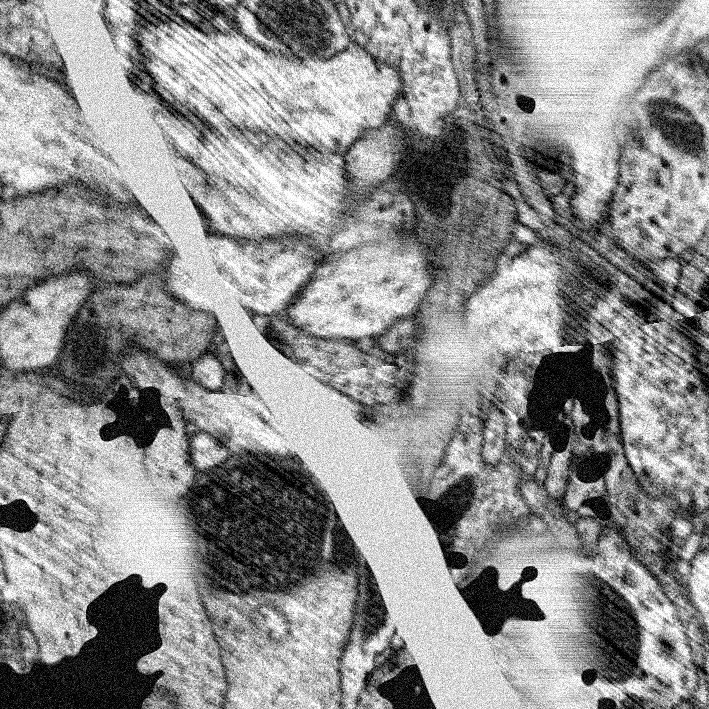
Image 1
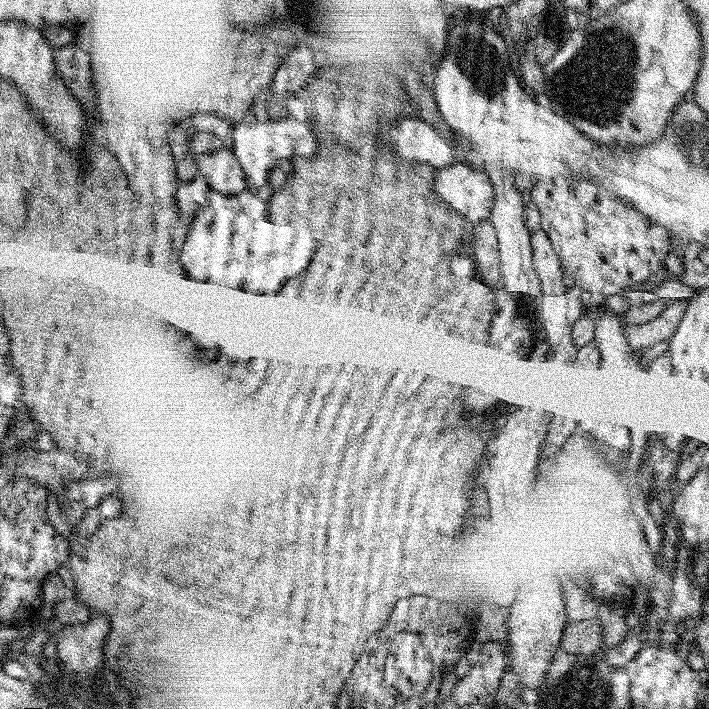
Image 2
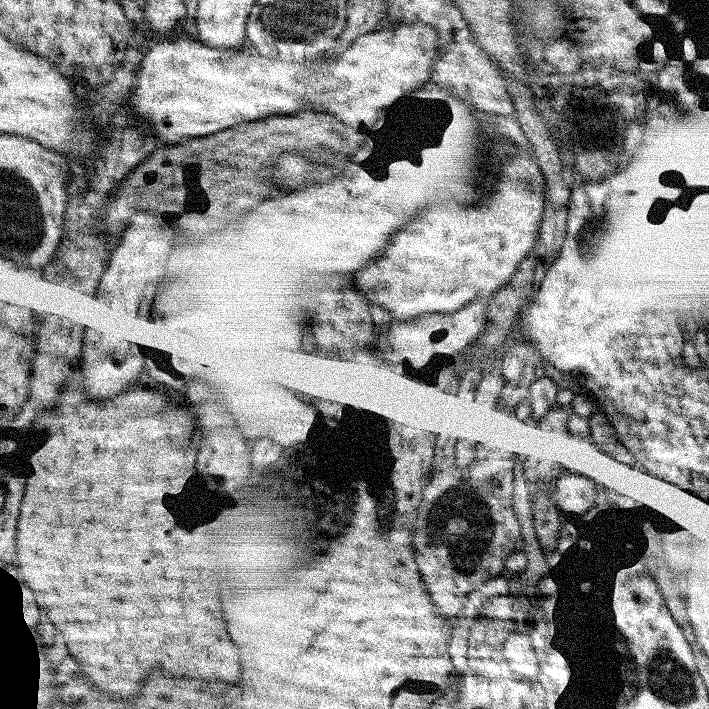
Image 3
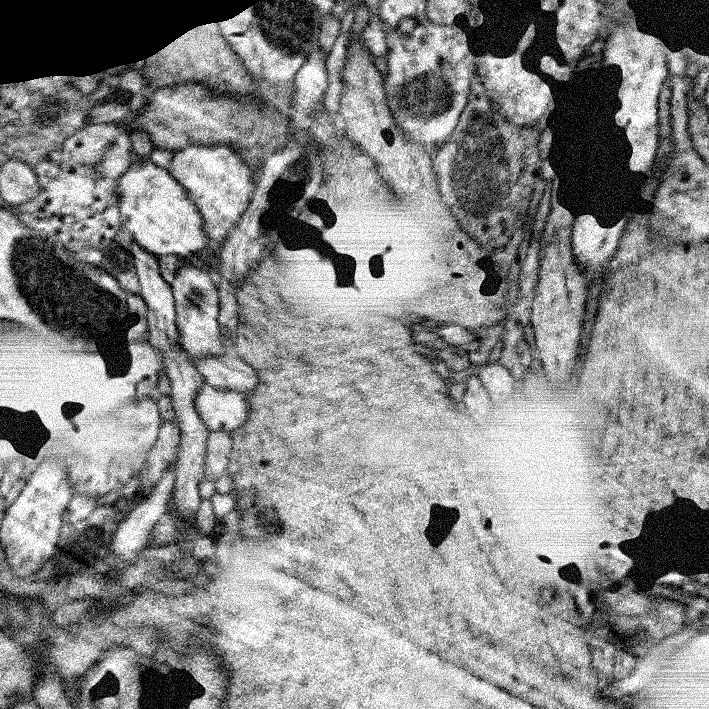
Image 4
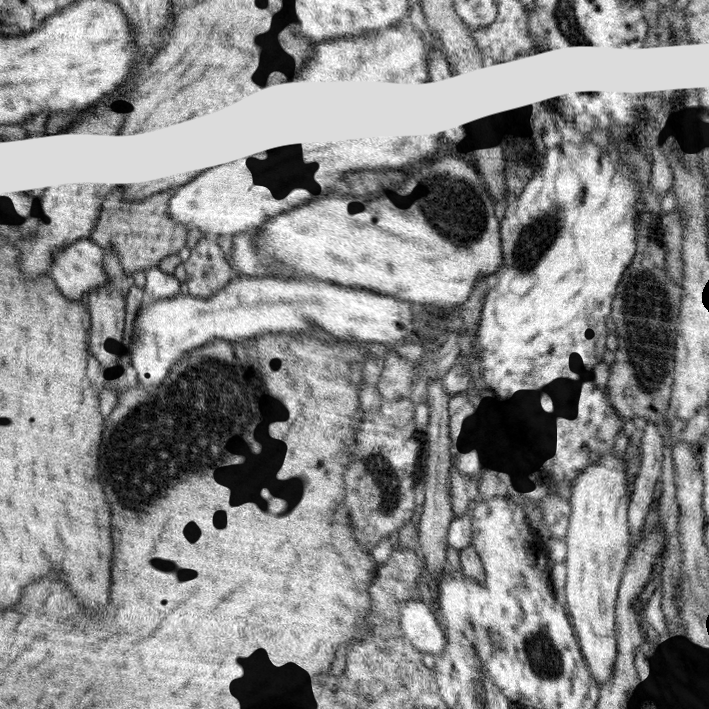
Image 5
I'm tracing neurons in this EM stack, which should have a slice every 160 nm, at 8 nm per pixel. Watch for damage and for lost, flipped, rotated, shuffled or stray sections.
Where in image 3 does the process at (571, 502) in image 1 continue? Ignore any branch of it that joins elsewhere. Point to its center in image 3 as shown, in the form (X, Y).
(574, 494)

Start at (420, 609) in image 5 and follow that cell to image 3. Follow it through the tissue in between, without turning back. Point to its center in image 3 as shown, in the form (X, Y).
(519, 654)

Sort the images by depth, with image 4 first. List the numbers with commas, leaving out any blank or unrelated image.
4, 2, 5, 3, 1

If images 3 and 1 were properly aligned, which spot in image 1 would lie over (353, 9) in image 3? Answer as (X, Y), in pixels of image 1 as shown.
(343, 28)

